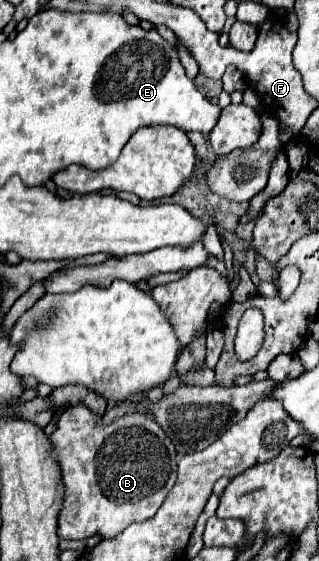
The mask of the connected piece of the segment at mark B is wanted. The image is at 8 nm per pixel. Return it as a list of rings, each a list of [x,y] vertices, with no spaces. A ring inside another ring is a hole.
[[[71,406],[61,414],[57,430],[49,436],[51,456],[55,458],[61,470],[61,480],[65,486],[63,506],[59,512],[61,528],[57,532],[67,540],[83,540],[93,534],[101,534],[103,538],[113,538],[131,522],[141,522],[151,518],[157,512],[157,508],[163,504],[165,496],[169,494],[177,478],[175,446],[151,414],[131,412],[103,428],[99,422],[101,418],[97,418],[89,408]]]

